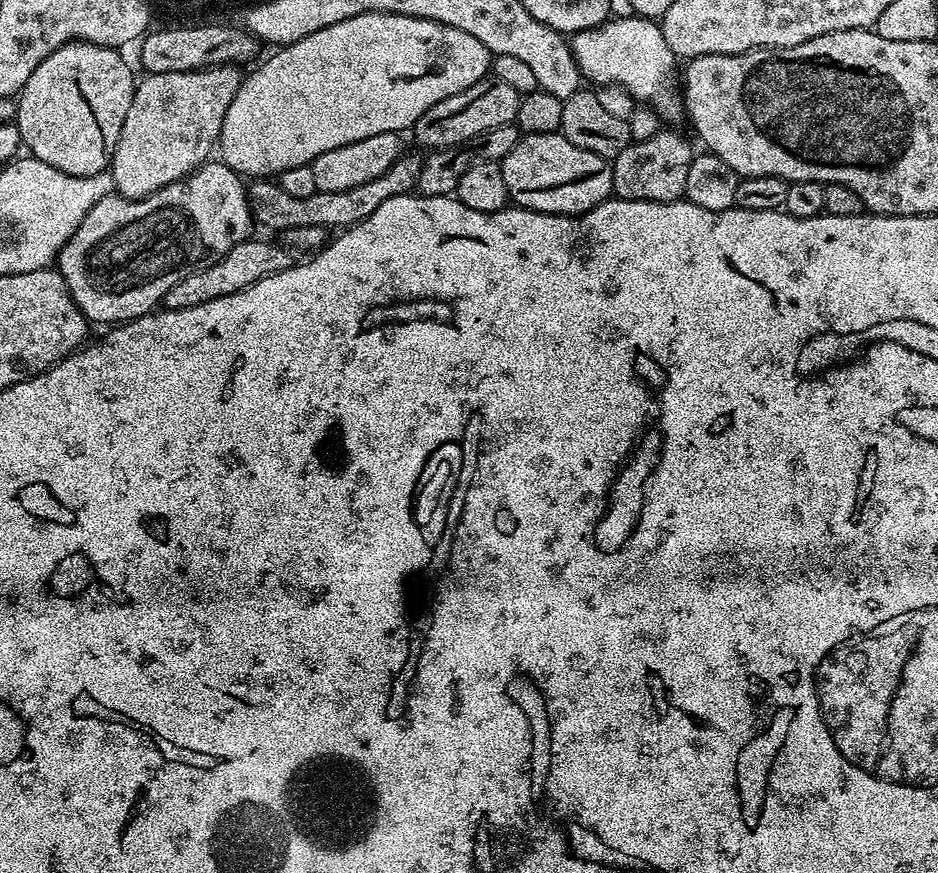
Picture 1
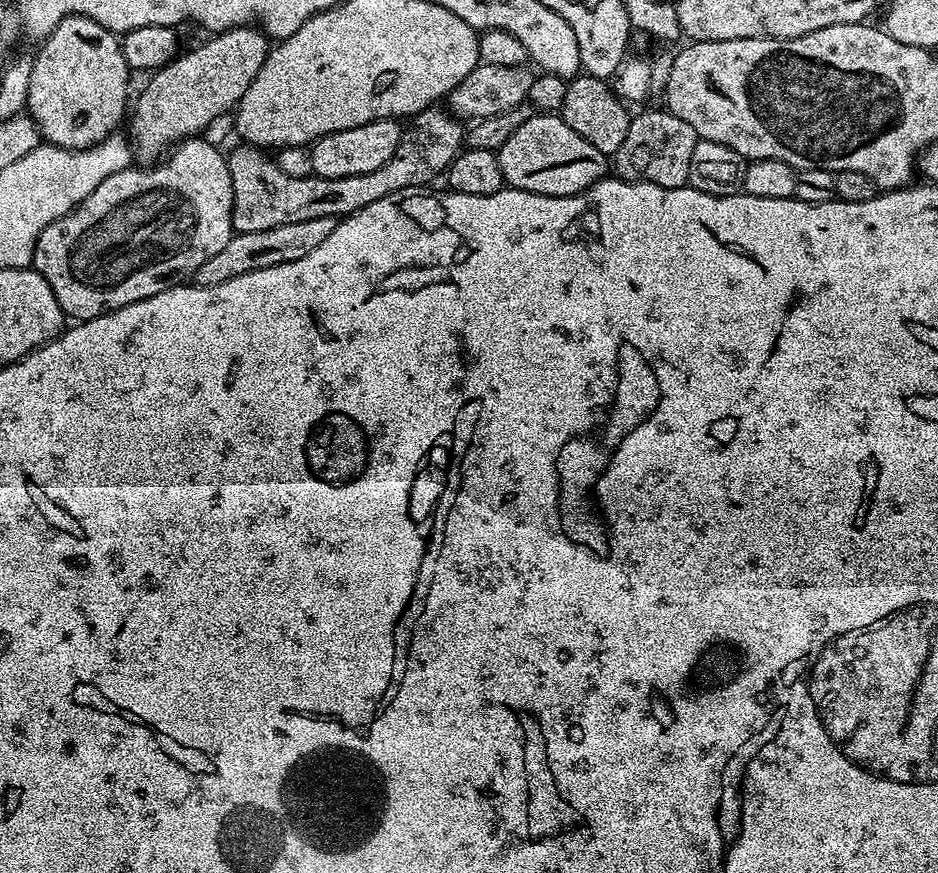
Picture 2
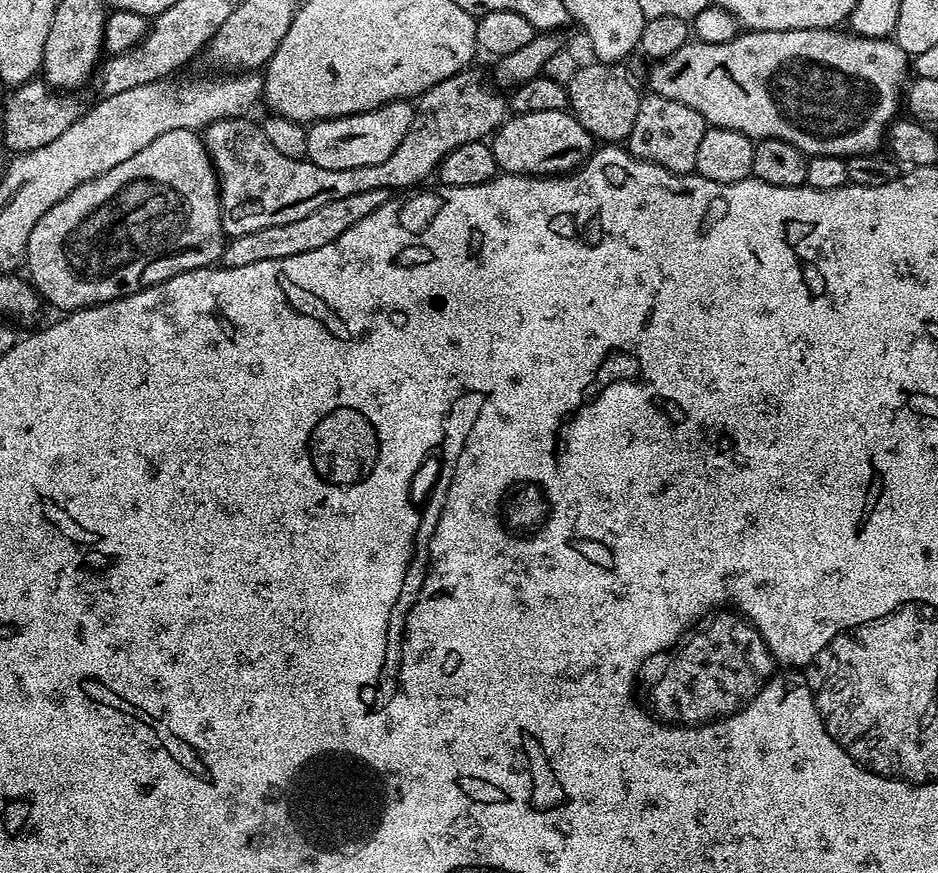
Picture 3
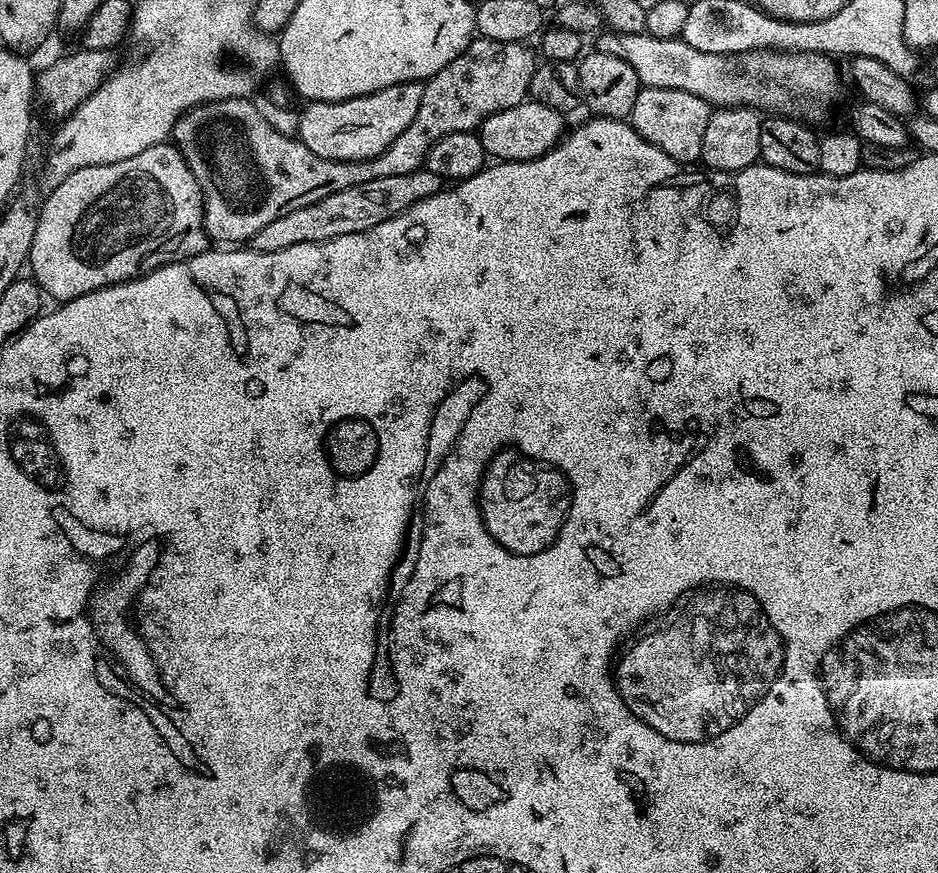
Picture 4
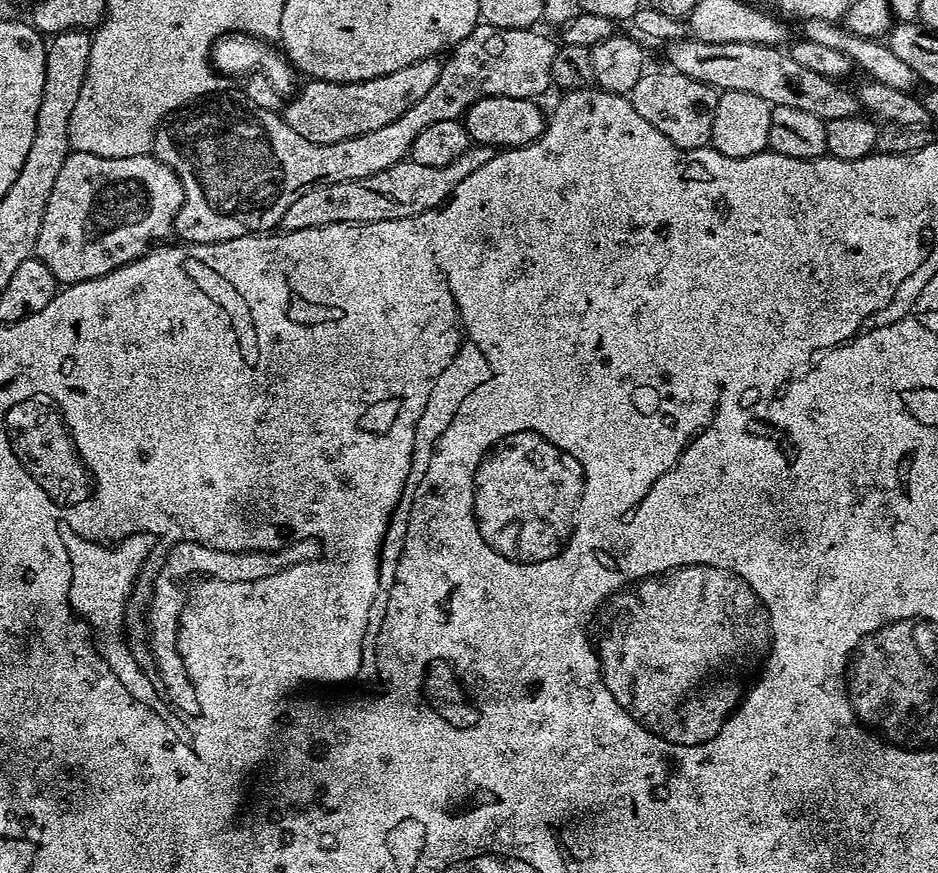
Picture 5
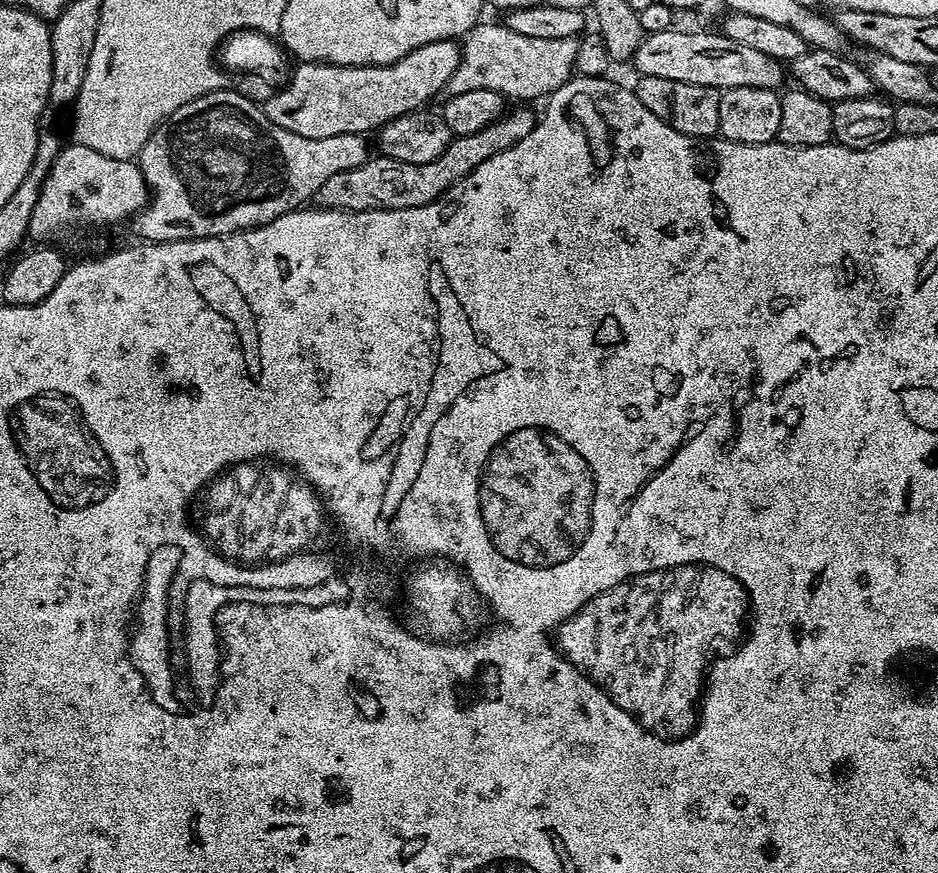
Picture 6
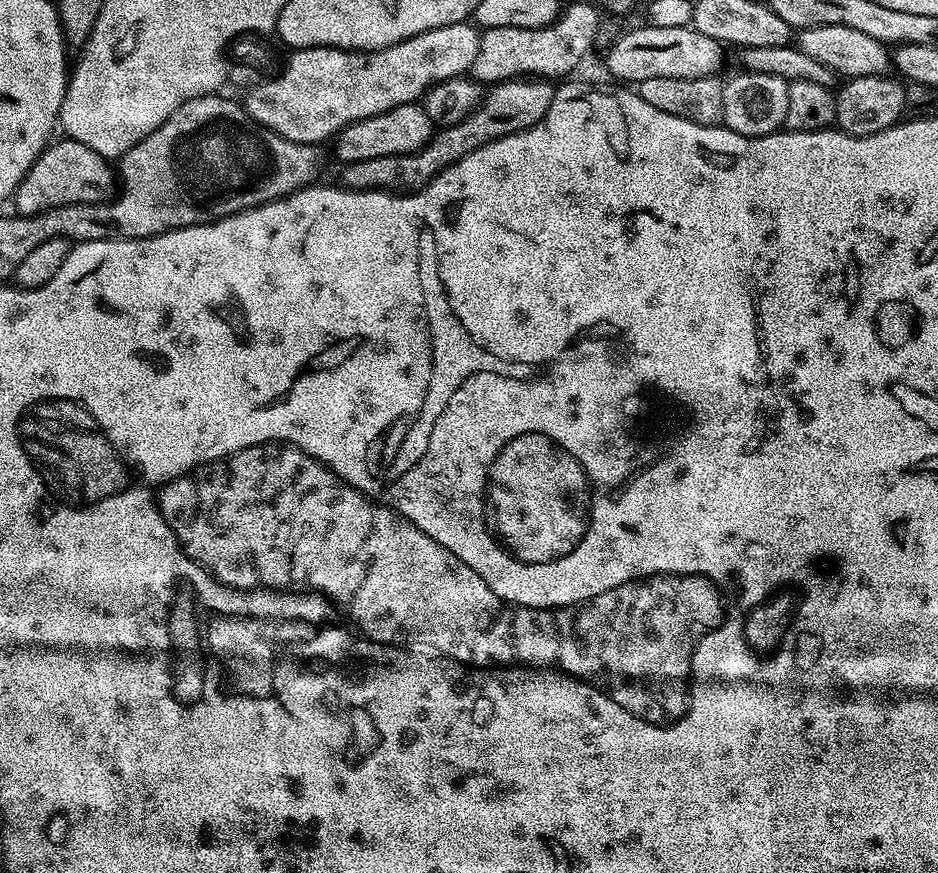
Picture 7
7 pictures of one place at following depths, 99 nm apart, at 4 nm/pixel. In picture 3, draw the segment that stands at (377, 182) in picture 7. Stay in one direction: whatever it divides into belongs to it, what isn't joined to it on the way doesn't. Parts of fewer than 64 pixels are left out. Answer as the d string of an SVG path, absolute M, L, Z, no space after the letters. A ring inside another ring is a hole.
M389 189L362 190L362 194L350 194L350 198L338 198L338 202L326 202L314 214L298 218L298 222L286 222L282 226L266 226L266 230L254 230L250 234L233 236L224 245L222 264L225 268L250 266L254 262L270 262L274 258L294 258L294 254L306 254L334 242L338 234L346 234L354 222L362 222L366 214L374 214L390 198Z

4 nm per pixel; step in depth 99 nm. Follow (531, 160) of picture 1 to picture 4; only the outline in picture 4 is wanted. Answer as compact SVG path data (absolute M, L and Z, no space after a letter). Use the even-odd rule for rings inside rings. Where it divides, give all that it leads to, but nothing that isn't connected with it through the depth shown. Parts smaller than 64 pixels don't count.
M529 98L518 106L510 106L510 110L490 114L480 124L478 135L485 153L493 161L533 160L560 143L566 132L564 120L565 117L558 110Z

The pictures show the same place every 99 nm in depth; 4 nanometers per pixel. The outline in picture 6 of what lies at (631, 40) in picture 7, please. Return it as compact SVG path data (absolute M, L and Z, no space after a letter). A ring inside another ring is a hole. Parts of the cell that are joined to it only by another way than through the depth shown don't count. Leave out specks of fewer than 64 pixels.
M673 26L664 32L650 32L638 46L634 57L637 73L640 76L654 78L674 78L674 82L694 82L694 86L710 86L725 89L738 86L754 86L755 88L779 89L779 84L786 80L786 68L781 61L770 58L766 54L753 50L750 46L738 46L730 38L726 38L719 31L716 32L679 32L679 27Z

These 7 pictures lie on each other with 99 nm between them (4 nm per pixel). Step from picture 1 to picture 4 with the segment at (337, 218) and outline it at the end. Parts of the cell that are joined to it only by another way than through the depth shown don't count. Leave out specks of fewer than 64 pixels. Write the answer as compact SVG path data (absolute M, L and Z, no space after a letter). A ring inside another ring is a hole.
M474 38L438 74L434 74L424 84L422 106L418 106L418 114L414 114L414 122L394 138L394 142L381 156L373 160L331 160L318 158L314 150L308 149L296 136L278 134L258 114L251 99L230 98L229 100L211 100L198 108L191 108L176 119L172 127L171 143L186 158L194 178L198 178L200 189L204 195L204 228L208 232L209 241L220 246L236 246L241 242L251 241L262 226L270 226L274 218L282 218L282 214L290 214L290 210L302 210L302 206L310 206L314 202L322 202L322 198L330 198L330 194L338 194L338 190L350 190L350 186L362 186L362 182L374 182L374 178L390 178L394 174L410 174L421 167L428 159L430 146L438 138L455 132L476 132L480 124L490 114L510 110L510 106L518 106L529 99L531 79L538 67L538 56L528 49L527 43L494 42L483 38Z

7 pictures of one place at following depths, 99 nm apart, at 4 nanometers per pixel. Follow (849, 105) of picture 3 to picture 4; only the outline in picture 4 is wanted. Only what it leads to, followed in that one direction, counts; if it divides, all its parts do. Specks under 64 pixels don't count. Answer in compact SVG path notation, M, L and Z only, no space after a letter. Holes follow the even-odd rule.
M604 30L596 38L595 51L614 54L614 58L630 62L643 87L686 90L690 94L698 94L698 98L716 108L751 106L764 110L769 104L773 113L785 118L805 116L800 118L820 120L827 114L832 100L840 96L841 69L840 72L836 69L837 61L833 57L823 56L820 52L769 50L741 52L734 57L694 50L685 40L656 37L646 31L626 34Z

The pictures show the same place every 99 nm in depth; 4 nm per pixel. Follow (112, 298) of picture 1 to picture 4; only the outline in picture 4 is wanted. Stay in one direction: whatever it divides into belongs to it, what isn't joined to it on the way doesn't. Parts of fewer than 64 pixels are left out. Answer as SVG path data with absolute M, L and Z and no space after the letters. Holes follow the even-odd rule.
M171 142L150 146L150 150L142 150L142 154L134 154L134 158L122 158L122 162L110 162L102 166L82 166L66 178L55 181L54 187L56 189L48 197L46 195L43 197L38 209L34 242L30 246L27 267L32 268L31 279L40 285L41 293L45 297L53 296L56 302L82 298L82 294L90 294L99 288L108 288L111 284L137 280L140 276L145 276L148 272L161 268L164 264L173 264L209 251L210 241L208 232L204 228L204 195L200 189L200 183L198 178L194 178L184 155Z

